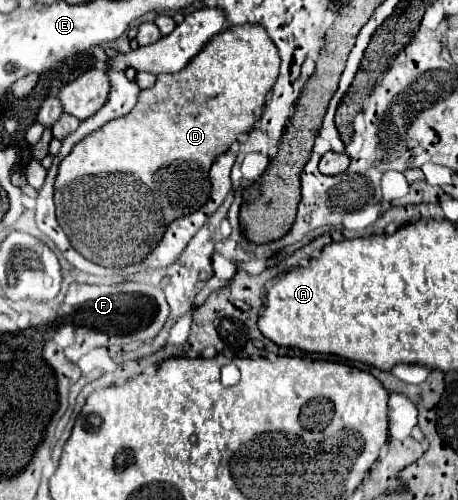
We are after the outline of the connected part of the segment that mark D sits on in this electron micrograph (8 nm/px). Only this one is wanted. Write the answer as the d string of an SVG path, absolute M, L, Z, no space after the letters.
M232 25L228 29L224 29L222 33L214 35L206 47L202 47L202 51L192 57L188 61L188 65L178 71L178 73L160 73L156 75L156 83L150 89L142 89L140 91L140 99L136 103L136 107L114 121L108 121L106 125L102 125L102 129L96 129L94 133L86 135L82 141L78 141L72 151L60 161L58 165L58 175L56 175L56 183L54 183L54 201L56 201L56 217L60 227L64 229L64 233L68 235L72 247L84 255L88 261L94 261L98 265L104 267L126 267L132 263L140 263L162 239L166 227L188 213L194 213L196 209L200 209L208 197L210 197L210 179L208 179L208 169L212 165L212 161L230 149L232 141L236 141L236 137L240 133L246 133L254 127L254 123L260 119L262 115L262 107L264 107L264 99L266 93L270 91L270 87L274 85L276 77L278 77L278 69L280 69L280 57L276 51L276 45L266 37L266 29L262 29L260 25Z

